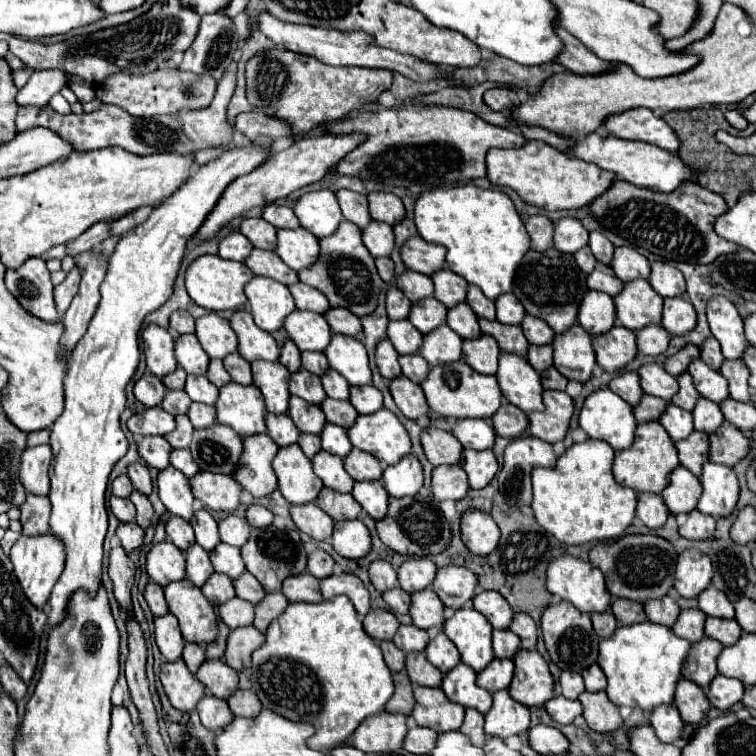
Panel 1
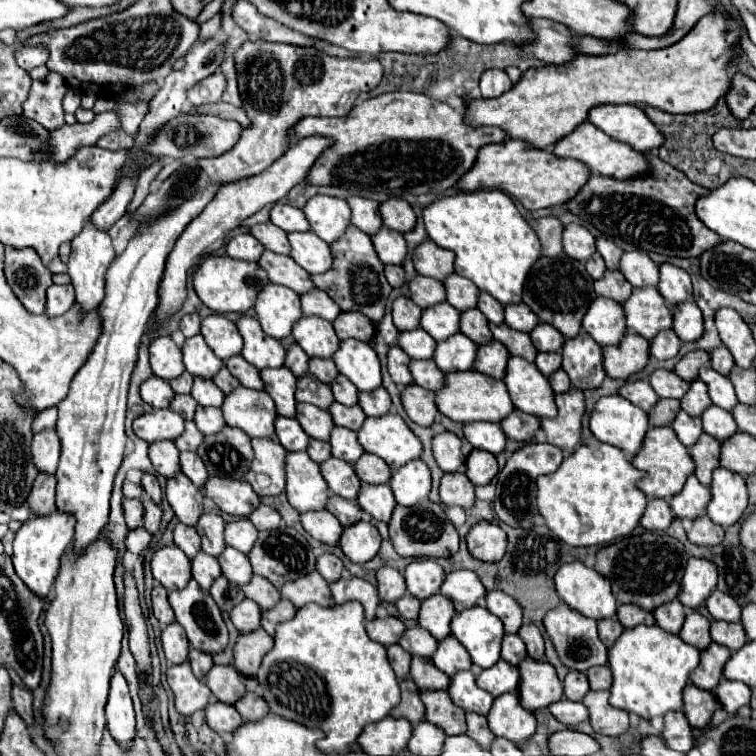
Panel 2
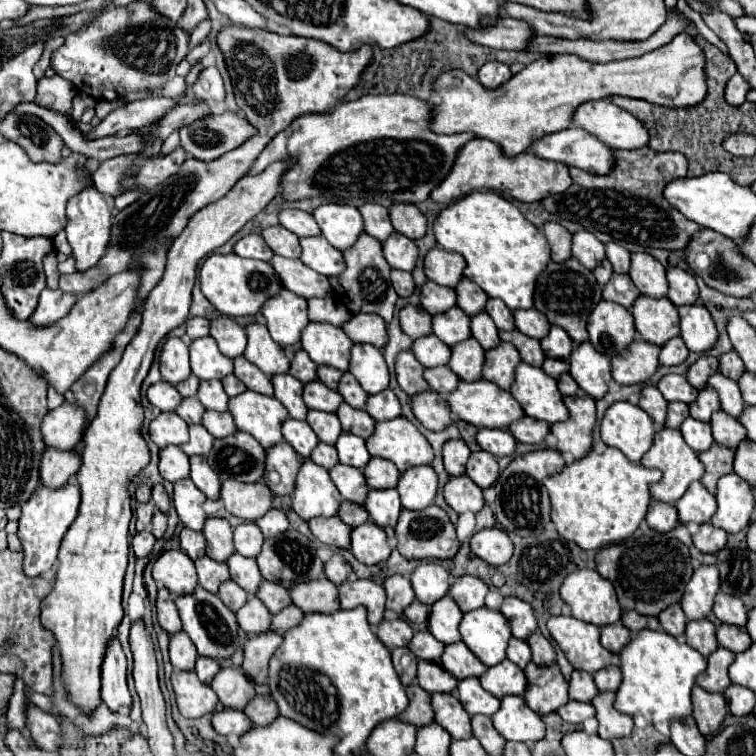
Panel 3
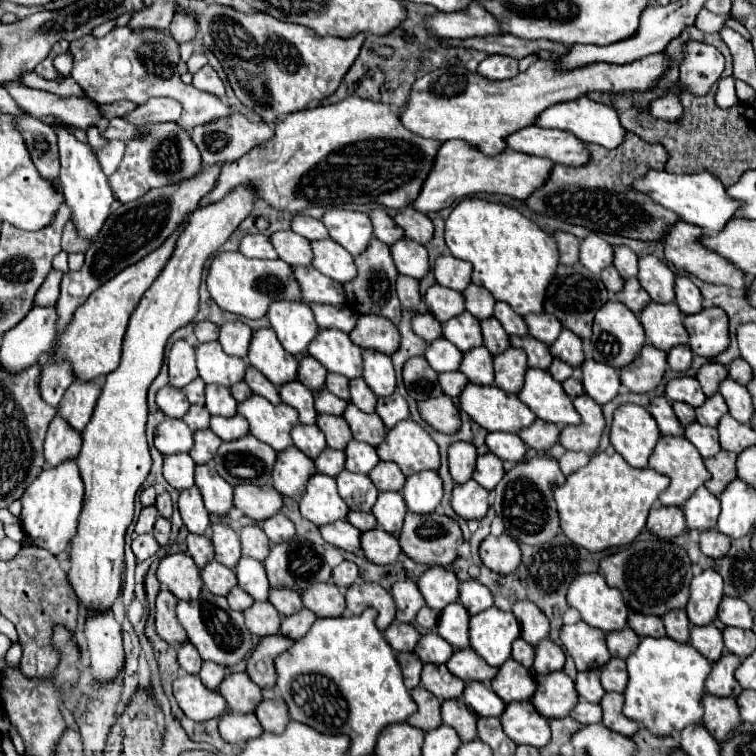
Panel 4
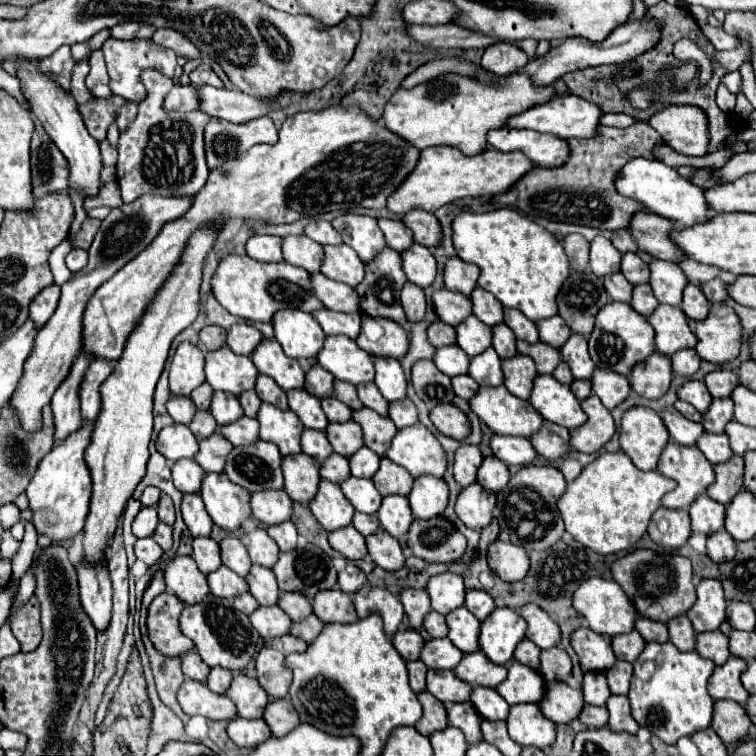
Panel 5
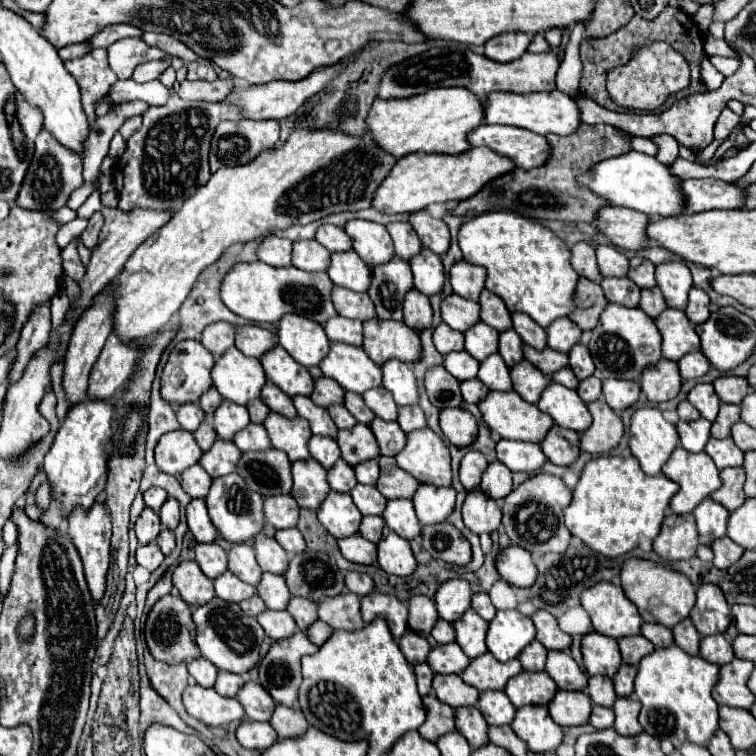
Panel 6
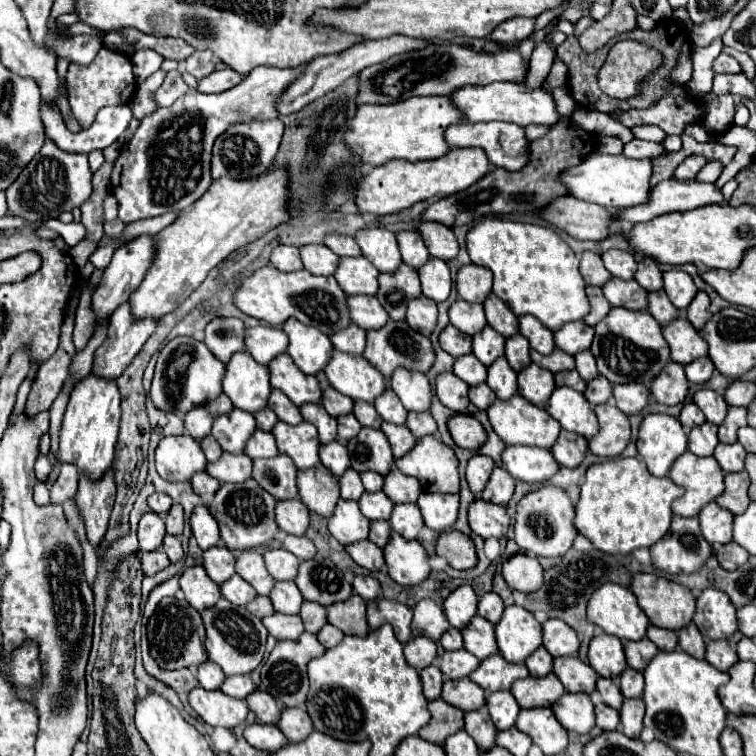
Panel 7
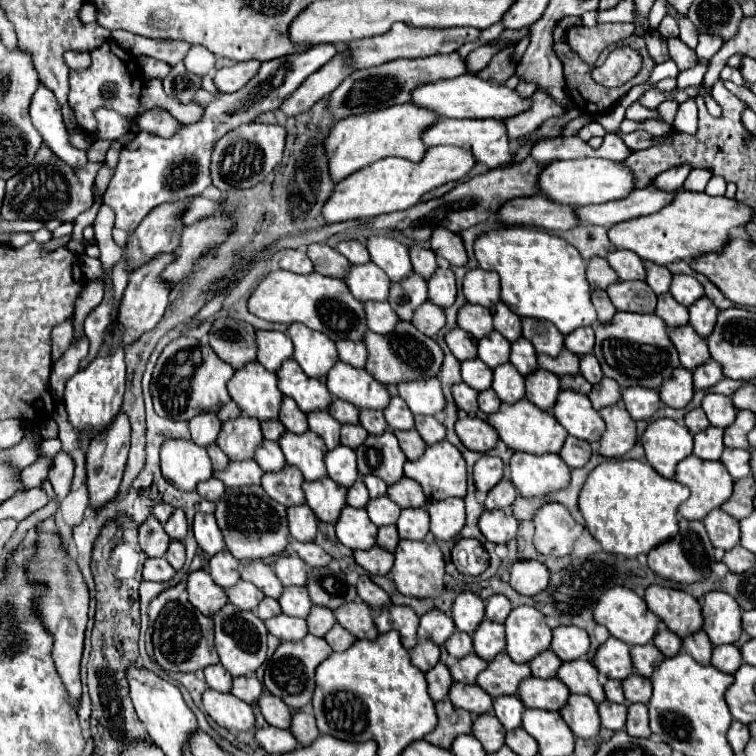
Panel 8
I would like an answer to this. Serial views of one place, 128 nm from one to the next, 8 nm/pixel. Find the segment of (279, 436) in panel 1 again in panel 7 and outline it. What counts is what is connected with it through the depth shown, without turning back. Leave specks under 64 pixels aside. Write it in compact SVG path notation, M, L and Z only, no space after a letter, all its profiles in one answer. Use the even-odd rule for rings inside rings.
M334 440L326 446L320 448L320 462L336 476L340 478L348 468L350 468L350 456L348 456L348 450L342 442Z

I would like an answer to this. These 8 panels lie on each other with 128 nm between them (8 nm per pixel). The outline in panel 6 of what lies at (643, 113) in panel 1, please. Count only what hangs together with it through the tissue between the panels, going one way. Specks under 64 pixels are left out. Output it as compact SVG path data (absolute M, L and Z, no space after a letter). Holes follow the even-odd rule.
M554 90L550 94L506 94L506 92L494 92L484 98L484 122L486 124L510 124L528 128L536 134L560 134L568 136L572 134L580 124L580 112L576 102L560 92Z

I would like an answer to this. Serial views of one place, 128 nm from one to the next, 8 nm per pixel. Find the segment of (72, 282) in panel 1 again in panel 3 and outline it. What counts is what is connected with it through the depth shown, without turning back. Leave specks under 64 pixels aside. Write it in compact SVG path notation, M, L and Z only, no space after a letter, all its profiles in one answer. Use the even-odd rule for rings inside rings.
M42 290L40 302L30 316L34 326L52 326L56 320L62 320L74 306L76 294L66 294L62 290Z

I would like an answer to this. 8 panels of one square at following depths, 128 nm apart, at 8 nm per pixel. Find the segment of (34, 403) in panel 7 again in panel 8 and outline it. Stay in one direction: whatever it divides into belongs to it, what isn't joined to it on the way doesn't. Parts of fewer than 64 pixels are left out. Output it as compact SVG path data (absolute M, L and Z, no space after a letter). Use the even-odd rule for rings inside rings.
M66 320L52 330L52 360L60 358L72 340L72 320Z

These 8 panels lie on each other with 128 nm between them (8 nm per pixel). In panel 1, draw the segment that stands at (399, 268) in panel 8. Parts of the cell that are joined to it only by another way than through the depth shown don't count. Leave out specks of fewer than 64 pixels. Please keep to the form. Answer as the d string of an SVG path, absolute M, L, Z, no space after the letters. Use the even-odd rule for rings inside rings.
M318 190L304 194L296 206L294 212L300 220L300 226L312 232L316 238L326 238L334 234L340 226L342 210L338 206L338 198L334 198L332 190Z

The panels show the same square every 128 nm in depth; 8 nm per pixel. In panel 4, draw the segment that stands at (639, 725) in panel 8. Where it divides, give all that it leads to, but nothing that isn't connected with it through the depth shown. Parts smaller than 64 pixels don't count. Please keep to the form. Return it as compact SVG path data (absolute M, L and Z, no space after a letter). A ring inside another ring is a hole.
M608 692L604 694L604 698L600 700L600 706L604 710L604 726L620 732L624 736L634 736L638 730L638 722L626 718L622 714L622 694L616 692Z

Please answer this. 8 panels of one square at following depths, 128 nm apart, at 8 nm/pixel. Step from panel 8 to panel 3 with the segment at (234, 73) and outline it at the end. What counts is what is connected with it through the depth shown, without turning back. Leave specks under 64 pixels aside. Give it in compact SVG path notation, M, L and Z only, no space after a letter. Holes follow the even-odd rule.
M144 98L144 100L136 100L130 102L122 108L116 108L114 112L110 112L94 130L90 136L86 138L104 138L104 136L114 136L118 130L124 128L144 128L148 124L152 124L154 120L162 118L166 112L170 112L174 108L172 98Z

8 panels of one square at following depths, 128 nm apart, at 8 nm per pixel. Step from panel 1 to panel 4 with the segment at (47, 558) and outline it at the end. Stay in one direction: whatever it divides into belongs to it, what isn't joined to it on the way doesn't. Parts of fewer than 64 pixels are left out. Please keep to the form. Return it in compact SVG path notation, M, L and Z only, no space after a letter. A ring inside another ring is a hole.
M76 460L62 462L62 466L46 466L36 480L22 494L22 512L20 522L26 536L34 542L34 546L46 548L52 554L60 554L68 550L70 538L74 538L78 530L78 514L82 512L84 502L84 482L80 478L80 470Z

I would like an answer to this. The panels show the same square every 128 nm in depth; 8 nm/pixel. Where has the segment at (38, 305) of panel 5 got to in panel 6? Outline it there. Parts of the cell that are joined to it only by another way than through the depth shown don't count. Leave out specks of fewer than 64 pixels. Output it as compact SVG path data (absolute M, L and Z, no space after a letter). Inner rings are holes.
M50 302L38 306L30 316L30 322L22 328L22 338L16 344L16 360L8 372L8 386L22 378L30 358L48 342L50 336Z

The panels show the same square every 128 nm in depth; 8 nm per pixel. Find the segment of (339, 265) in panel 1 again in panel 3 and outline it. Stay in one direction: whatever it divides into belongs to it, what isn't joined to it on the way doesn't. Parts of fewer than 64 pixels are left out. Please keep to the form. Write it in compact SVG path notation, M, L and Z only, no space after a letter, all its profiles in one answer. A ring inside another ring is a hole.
M362 234L358 242L344 252L344 260L346 260L346 270L330 278L336 300L340 300L352 314L374 312L374 314L380 314L386 322L390 322L394 316L398 294L394 292L390 282L392 268L386 262L386 258L382 258L382 242L372 238L370 234Z

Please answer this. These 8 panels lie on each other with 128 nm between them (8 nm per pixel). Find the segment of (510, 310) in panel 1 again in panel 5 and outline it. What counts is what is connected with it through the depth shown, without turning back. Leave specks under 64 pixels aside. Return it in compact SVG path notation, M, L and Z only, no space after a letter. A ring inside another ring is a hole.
M558 314L536 322L536 326L540 332L540 342L550 344L554 348L562 348L566 344L566 338L570 338L570 334L572 334L572 330L566 326L566 322L562 322L562 318Z

